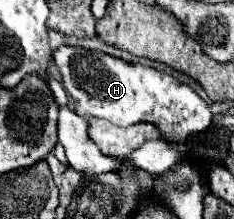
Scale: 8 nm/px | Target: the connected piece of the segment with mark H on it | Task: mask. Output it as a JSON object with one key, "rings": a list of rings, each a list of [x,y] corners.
{"rings":[[[59,47],[53,53],[53,59],[79,117],[105,119],[121,127],[147,121],[153,123],[169,143],[183,143],[189,135],[197,135],[211,125],[213,115],[209,105],[189,85],[153,67],[133,65],[119,57],[83,47]]]}

